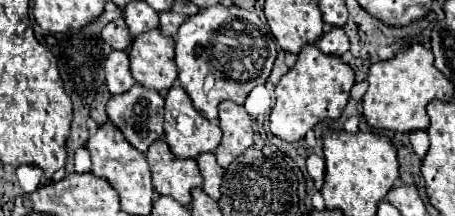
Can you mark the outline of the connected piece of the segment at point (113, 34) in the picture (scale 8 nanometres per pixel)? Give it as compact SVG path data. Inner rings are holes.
M117 18L117 20L109 22L101 30L101 36L111 48L129 48L131 46L131 34L129 34L129 28L127 28L123 18Z

